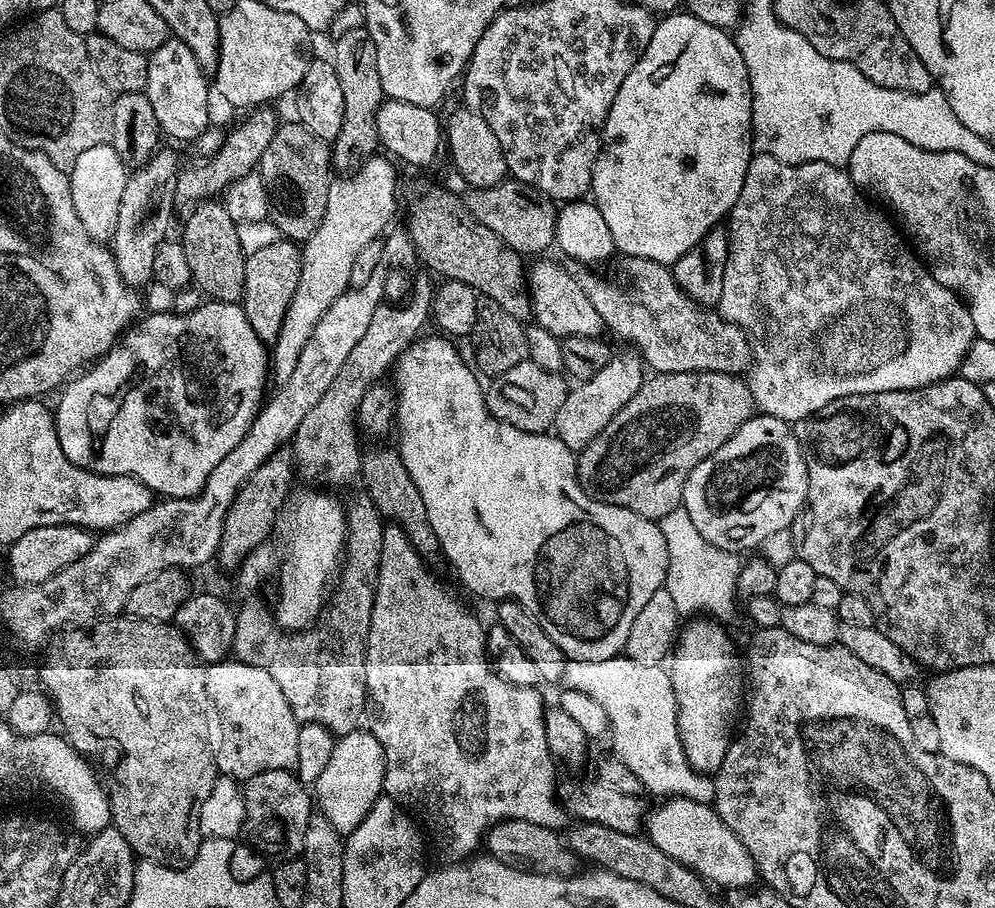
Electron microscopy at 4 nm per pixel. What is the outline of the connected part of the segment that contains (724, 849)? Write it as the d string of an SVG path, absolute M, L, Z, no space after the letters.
M676 794L673 800L658 805L653 812L651 809L642 828L654 846L658 846L670 858L692 868L709 885L721 884L721 889L727 890L746 888L757 883L756 863L750 856L750 850L746 850L738 834L734 834L734 830L722 822L711 803Z

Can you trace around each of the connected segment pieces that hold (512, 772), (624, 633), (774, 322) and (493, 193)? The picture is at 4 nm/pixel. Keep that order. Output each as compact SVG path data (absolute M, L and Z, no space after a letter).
M389 523L385 527L382 534L380 565L378 566L376 593L374 594L374 610L370 614L368 649L364 655L370 720L372 716L370 731L374 734L374 738L378 738L378 742L384 751L383 795L389 796L391 800L411 809L418 817L423 831L427 833L430 840L430 835L432 835L433 842L446 855L452 856L448 858L471 857L479 849L476 847L479 844L481 847L485 843L489 828L502 820L525 820L535 824L546 824L553 830L563 829L569 823L570 817L558 799L558 779L556 780L558 761L552 755L550 746L546 744L546 726L544 725L546 701L536 693L538 691L535 687L511 684L494 670L490 663L490 656L485 649L485 625L480 625L479 618L458 597L451 596L436 581L436 576L428 569L428 564L429 561L421 556L418 550L414 550L414 546L403 528L399 528L397 524L393 523Z
M425 335L416 343L409 345L394 365L396 372L396 410L394 413L394 428L400 431L400 444L398 451L402 462L406 466L406 474L414 478L414 486L418 486L418 494L422 494L422 502L426 505L426 518L430 518L430 526L440 543L442 556L448 559L450 567L456 571L456 576L476 596L484 600L499 602L502 600L517 600L518 603L554 638L554 642L564 652L565 657L574 660L602 660L611 656L619 656L623 653L626 638L630 638L630 626L634 618L638 618L642 606L650 602L658 589L664 587L664 579L668 573L668 551L666 550L666 538L662 538L662 530L659 523L647 520L634 510L626 510L622 506L603 504L594 499L580 484L576 473L577 453L572 451L566 442L562 442L555 434L548 432L523 432L518 426L510 426L505 420L496 420L494 414L484 405L485 389L480 388L476 381L477 373L473 365L468 364L460 357L460 352L455 348L451 339L443 335Z
M759 154L753 155L752 161L749 162L742 194L738 194L738 202L734 202L732 211L726 217L728 257L726 274L722 277L718 311L729 324L736 324L750 334L752 358L746 369L746 383L753 405L763 415L799 422L808 416L815 416L818 410L838 398L921 388L927 384L937 384L939 380L947 380L949 376L959 373L960 364L966 358L973 340L977 339L976 327L968 313L968 305L955 292L939 284L930 275L924 261L913 251L909 241L898 231L897 225L887 215L884 217L875 206L877 207L850 179L844 168L835 168L826 162L787 164L778 162L778 158Z
M505 178L501 184L486 186L485 188L468 188L465 193L463 193L462 199L464 205L470 210L470 214L474 214L474 218L478 218L478 222L482 222L482 226L494 230L494 234L498 234L498 238L502 238L506 242L506 246L510 246L514 251L521 254L529 254L528 252L544 254L547 253L544 251L548 247L552 248L555 245L558 208L549 196L540 195L538 189L526 186L520 180Z

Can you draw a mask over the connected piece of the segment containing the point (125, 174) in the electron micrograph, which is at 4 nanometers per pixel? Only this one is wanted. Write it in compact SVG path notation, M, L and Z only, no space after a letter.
M111 143L93 146L91 150L78 154L78 158L70 165L68 181L74 210L78 210L78 218L92 240L111 241L114 226L118 226L118 205L122 203L122 190L126 190L129 175L129 165L124 163Z

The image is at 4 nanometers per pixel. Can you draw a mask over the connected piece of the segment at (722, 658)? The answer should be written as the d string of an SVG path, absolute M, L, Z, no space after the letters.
M704 619L708 620L692 620L689 624L687 621L679 629L670 653L670 673L679 708L680 747L697 772L714 774L722 766L722 758L726 758L726 750L734 739L746 680L742 675L741 653L740 656L736 653L727 630L715 619Z

